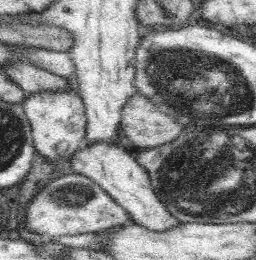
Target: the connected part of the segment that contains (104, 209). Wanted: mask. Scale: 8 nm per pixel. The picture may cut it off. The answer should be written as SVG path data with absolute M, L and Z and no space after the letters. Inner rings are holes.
M71 173L55 179L37 191L26 204L25 227L31 233L37 233L45 243L54 236L73 236L79 233L105 232L115 226L130 223L129 213L119 206L108 192L105 192L94 180L86 176Z

